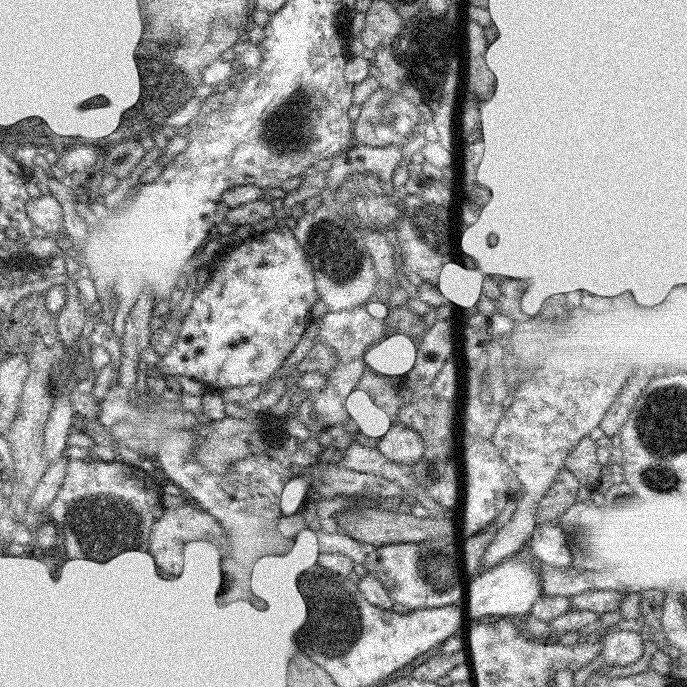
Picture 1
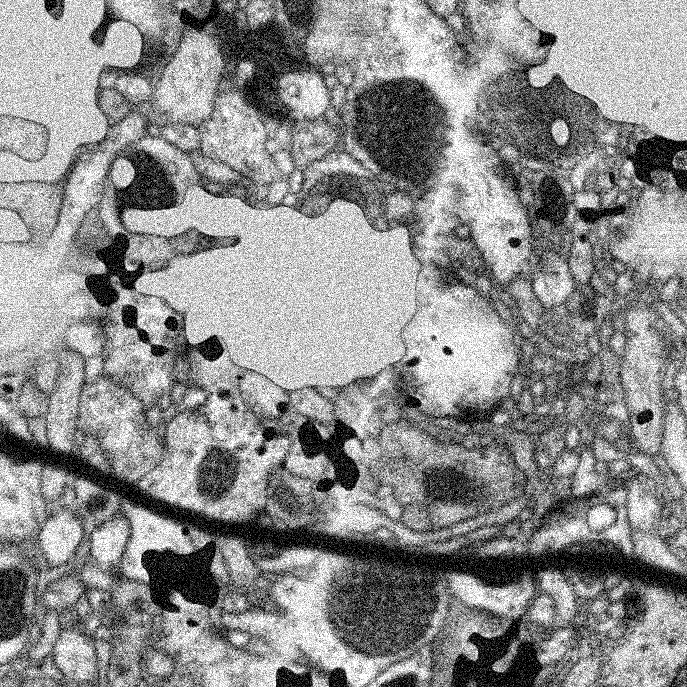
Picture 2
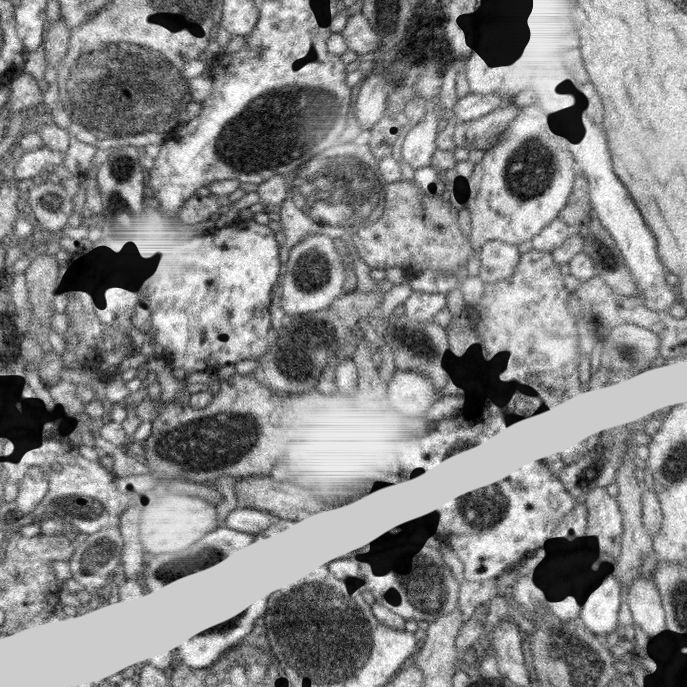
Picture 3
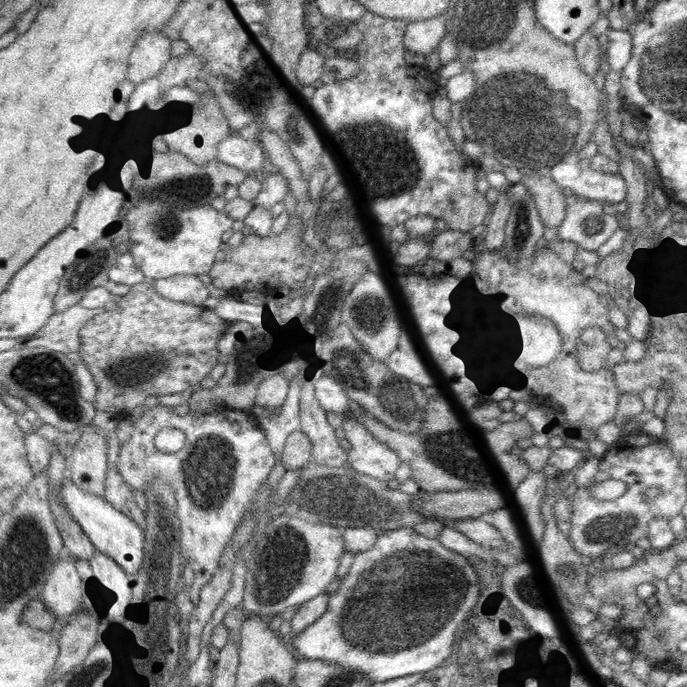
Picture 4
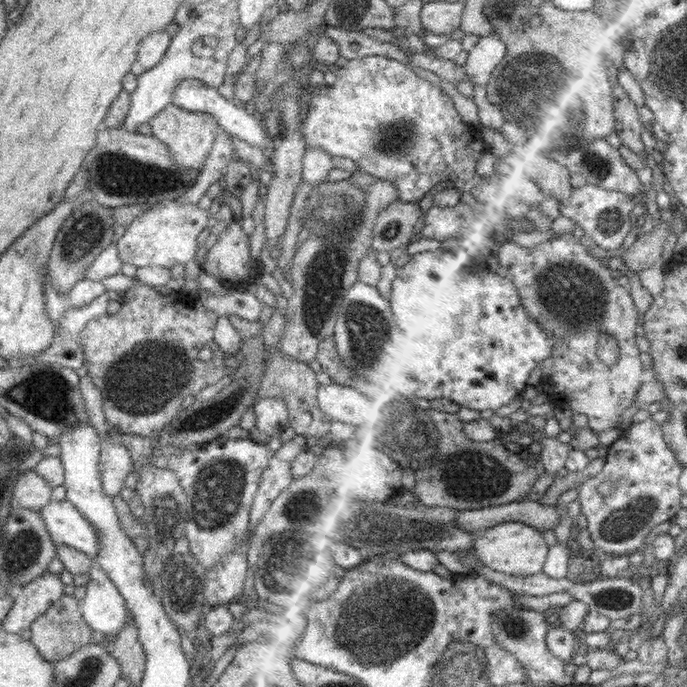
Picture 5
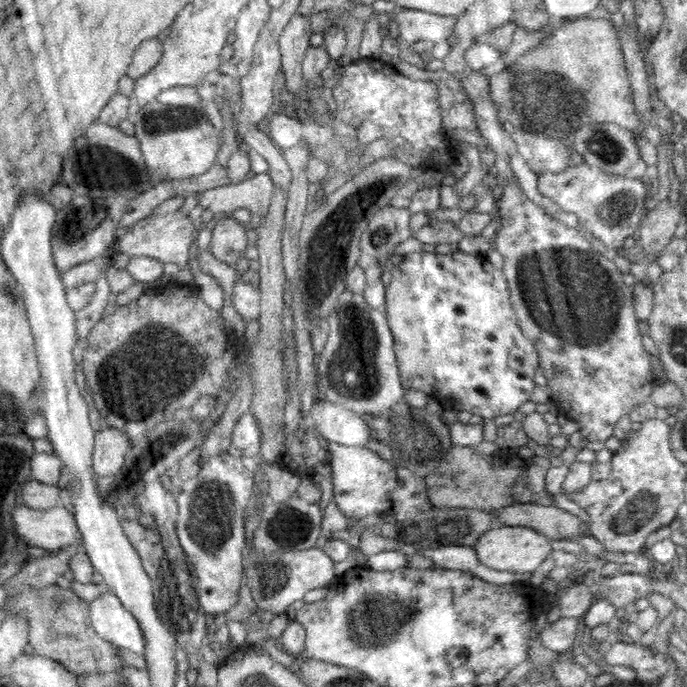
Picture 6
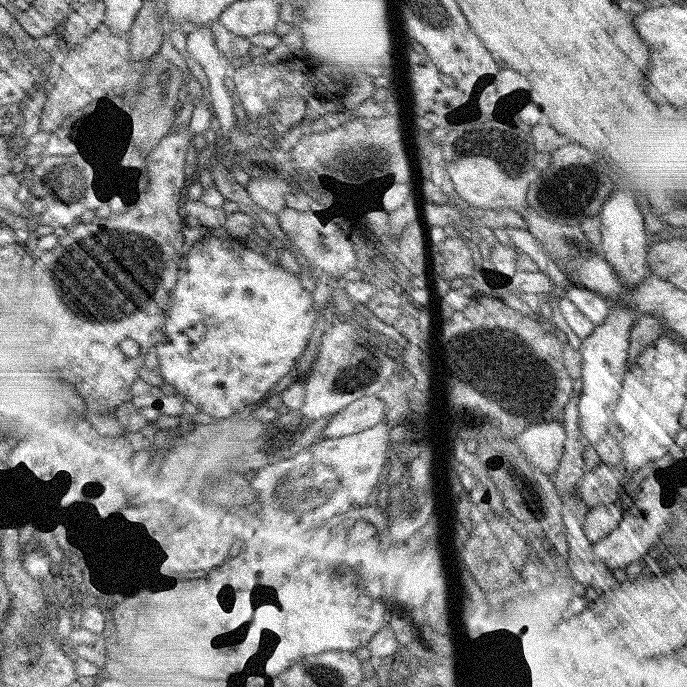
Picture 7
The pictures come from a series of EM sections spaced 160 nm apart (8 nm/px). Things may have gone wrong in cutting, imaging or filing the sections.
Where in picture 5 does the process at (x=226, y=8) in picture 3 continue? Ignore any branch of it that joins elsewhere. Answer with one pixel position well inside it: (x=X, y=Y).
(x=444, y=18)

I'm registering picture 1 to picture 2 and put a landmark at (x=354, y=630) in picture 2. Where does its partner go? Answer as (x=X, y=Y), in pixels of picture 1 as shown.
(x=347, y=643)

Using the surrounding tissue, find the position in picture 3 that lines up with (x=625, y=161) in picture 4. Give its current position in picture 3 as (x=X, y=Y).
(x=22, y=132)

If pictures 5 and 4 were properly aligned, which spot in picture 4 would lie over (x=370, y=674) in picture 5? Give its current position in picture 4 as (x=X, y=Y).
(x=393, y=652)

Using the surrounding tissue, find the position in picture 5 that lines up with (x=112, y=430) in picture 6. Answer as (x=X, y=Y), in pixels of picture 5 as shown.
(x=121, y=426)

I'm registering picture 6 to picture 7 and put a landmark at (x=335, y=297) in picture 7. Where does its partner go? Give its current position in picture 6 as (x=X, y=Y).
(x=367, y=298)

